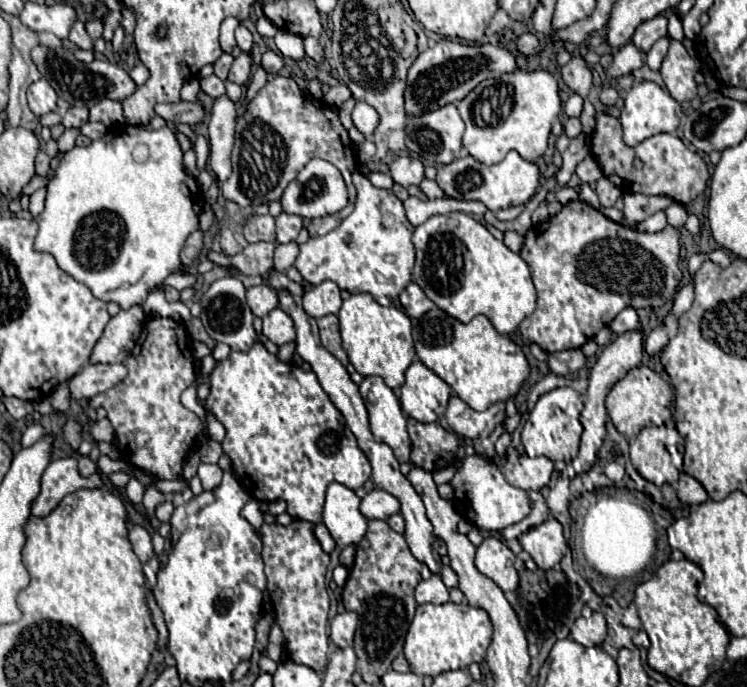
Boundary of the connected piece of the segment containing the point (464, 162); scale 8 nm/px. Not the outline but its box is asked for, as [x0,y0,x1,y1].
[437,150,539,212]

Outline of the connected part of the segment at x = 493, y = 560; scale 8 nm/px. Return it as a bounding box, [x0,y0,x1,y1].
[477,536,519,592]

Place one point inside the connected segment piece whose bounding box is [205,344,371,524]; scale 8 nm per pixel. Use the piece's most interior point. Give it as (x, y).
(286, 440)

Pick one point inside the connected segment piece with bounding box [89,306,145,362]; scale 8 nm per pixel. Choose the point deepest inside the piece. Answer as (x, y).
(120, 334)

